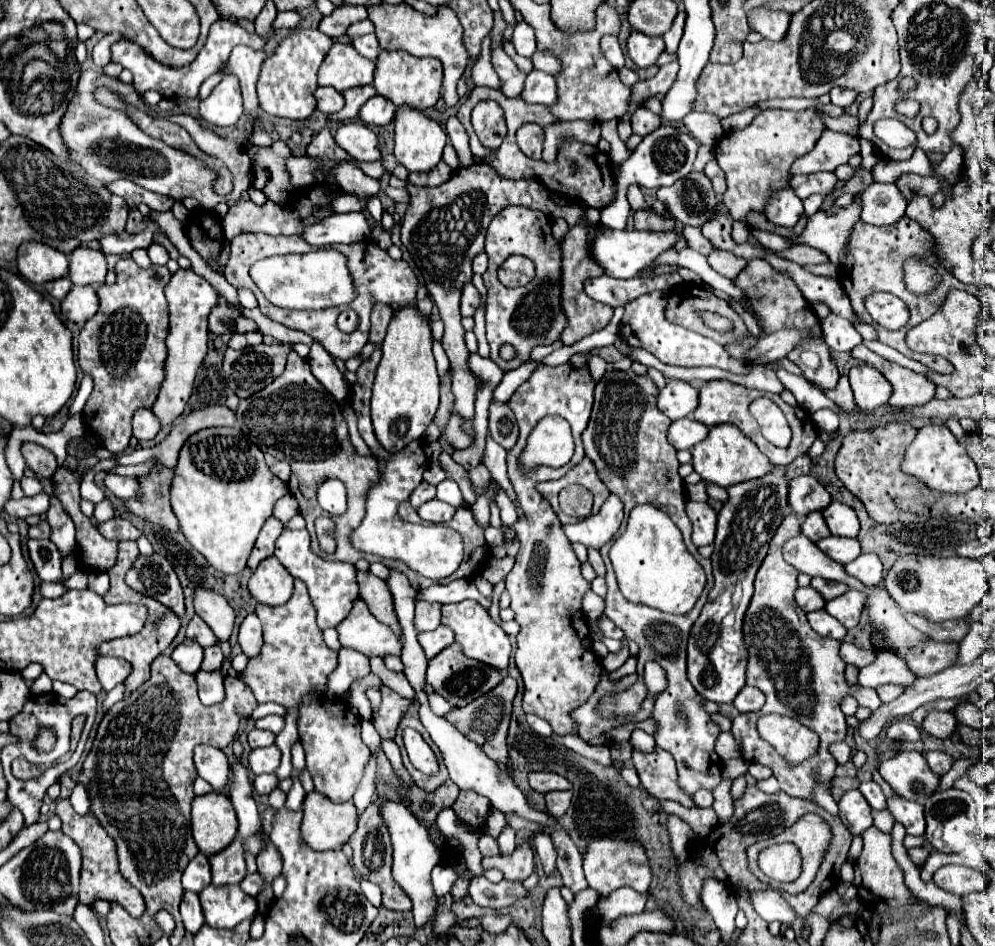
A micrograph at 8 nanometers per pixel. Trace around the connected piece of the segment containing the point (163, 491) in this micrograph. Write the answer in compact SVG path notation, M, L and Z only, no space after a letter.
M157 464L157 470L153 470L153 474L139 476L139 496L123 500L123 510L169 532L179 532L177 518L169 504L171 480L173 470Z

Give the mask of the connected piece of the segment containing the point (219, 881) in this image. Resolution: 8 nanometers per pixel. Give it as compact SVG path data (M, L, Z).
M237 836L225 850L209 856L211 872L213 872L213 884L223 886L223 884L239 884L245 874L245 850L241 844L241 838Z

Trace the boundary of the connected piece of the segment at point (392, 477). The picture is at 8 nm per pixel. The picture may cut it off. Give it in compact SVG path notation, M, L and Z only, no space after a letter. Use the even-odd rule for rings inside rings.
M375 306L373 308L369 342L373 342L377 348L375 348L369 360L365 360L359 366L357 382L351 384L349 402L351 402L351 408L355 410L355 414L359 418L359 434L365 440L365 444L371 448L371 454L375 454L375 458L385 460L385 470L379 472L379 482L373 482L373 486L369 488L367 514L365 514L361 526L353 532L351 542L361 552L371 552L371 554L377 554L377 556L403 560L411 570L419 572L421 576L427 576L431 580L441 580L441 578L451 576L459 568L459 564L463 560L461 536L455 530L447 528L447 526L415 526L415 524L409 524L409 522L403 522L397 516L397 506L401 502L405 502L409 498L409 494L415 490L415 486L423 480L423 472L429 468L429 458L425 458L423 446L415 444L415 442L405 446L405 450L387 452L377 442L377 436L373 434L371 416L369 416L369 392L371 392L371 386L373 386L373 380L375 380L377 364L381 360L381 346L379 344L385 338L385 330L387 330L387 324L389 324L391 316L393 316L391 306Z

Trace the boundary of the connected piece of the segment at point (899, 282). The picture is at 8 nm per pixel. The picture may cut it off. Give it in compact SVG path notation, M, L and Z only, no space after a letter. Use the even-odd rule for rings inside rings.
M901 218L897 224L891 224L891 226L871 226L871 224L865 224L865 222L857 222L855 228L853 228L853 234L851 234L851 254L847 256L847 262L841 266L841 274L839 274L839 282L843 286L843 290L847 292L849 300L851 300L851 306L855 310L855 314L865 320L867 324L875 324L865 306L863 306L863 300L865 296L871 292L871 290L883 290L883 292L891 292L895 296L899 296L907 306L909 306L909 312L911 312L911 320L905 324L905 328L901 330L885 330L885 328L879 328L875 324L875 330L877 330L877 340L899 350L901 354L905 354L905 334L907 330L911 330L913 326L917 326L919 322L927 320L937 308L939 304L943 302L943 296L949 288L967 288L965 284L961 284L949 270L937 270L937 274L941 276L941 288L937 286L937 290L933 290L933 294L913 294L905 282L903 282L903 264L905 264L905 258L913 258L913 254L917 254L919 258L935 258L933 254L933 248L931 248L931 242L929 242L929 234L913 220L909 218Z

